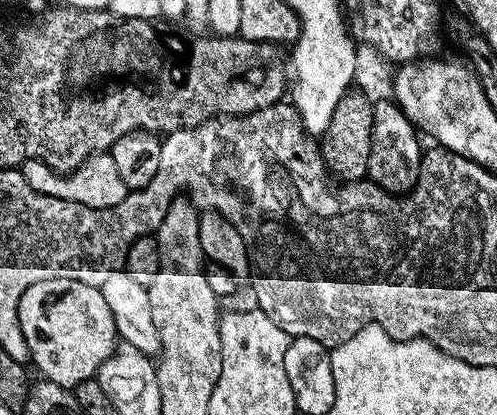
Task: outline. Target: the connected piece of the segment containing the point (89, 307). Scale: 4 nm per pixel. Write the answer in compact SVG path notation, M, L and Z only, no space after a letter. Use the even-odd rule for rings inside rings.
M57 278L35 283L19 302L19 324L25 345L29 345L30 362L35 363L36 369L40 371L38 374L68 389L75 388L86 379L96 378L101 365L115 352L117 346L113 313L109 313L109 305L105 305L102 290L85 281Z

